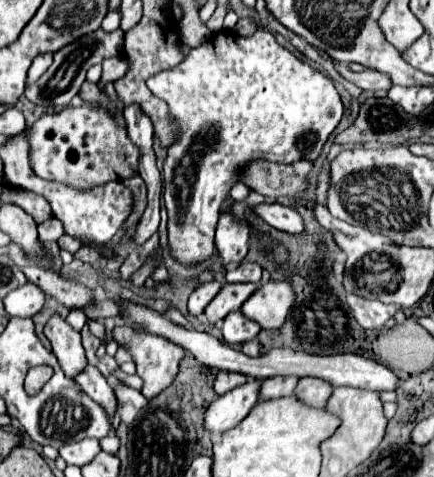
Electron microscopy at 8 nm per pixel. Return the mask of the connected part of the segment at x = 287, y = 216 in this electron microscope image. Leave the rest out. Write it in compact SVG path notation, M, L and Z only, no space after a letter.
M259 203L259 205L253 205L251 211L255 215L259 215L267 225L279 229L279 231L287 231L287 233L301 233L303 231L303 219L301 215L291 209L291 207L285 207L281 203Z

